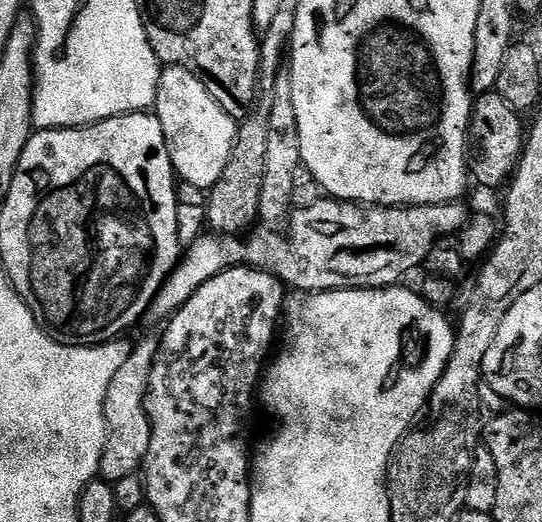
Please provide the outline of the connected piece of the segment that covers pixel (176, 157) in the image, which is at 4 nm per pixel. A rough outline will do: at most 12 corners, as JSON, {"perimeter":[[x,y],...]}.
{"perimeter":[[171,67],[155,114],[174,173],[219,182],[238,121],[195,74]]}

